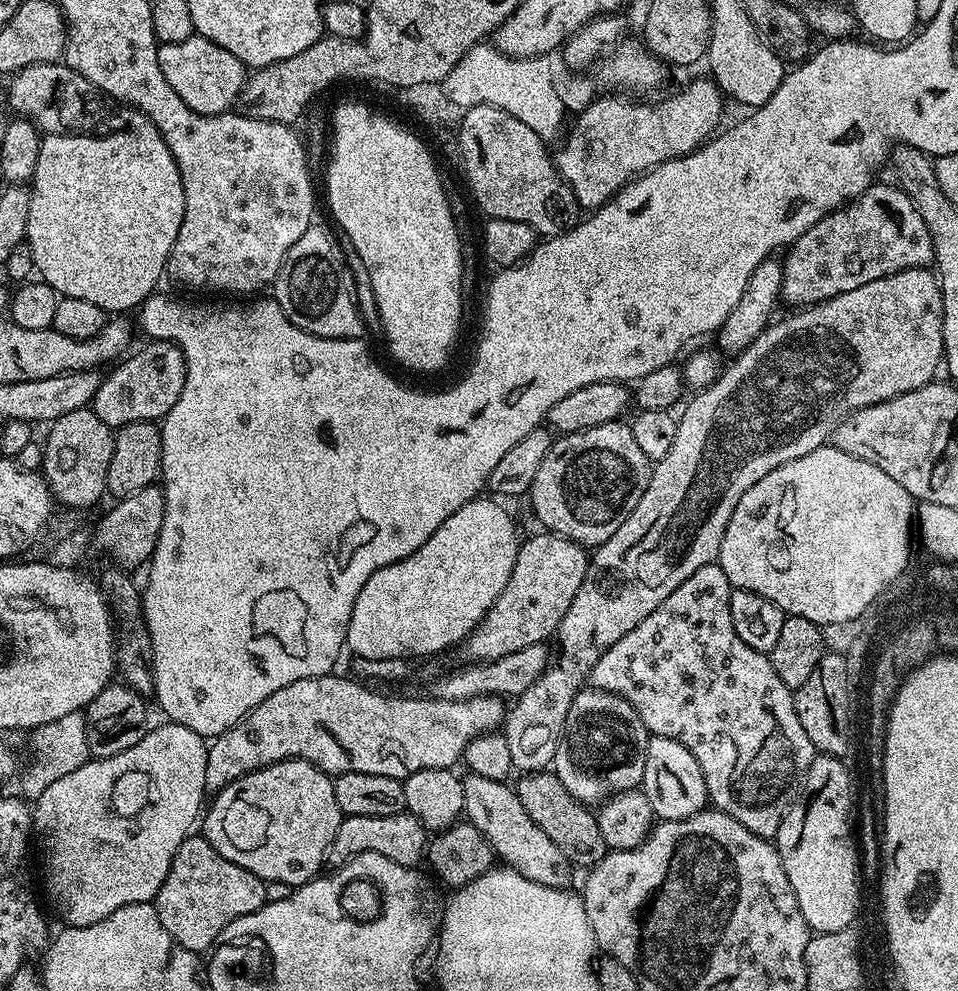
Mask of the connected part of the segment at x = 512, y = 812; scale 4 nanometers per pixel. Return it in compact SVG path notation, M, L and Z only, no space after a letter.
M471 774L463 777L462 802L467 823L473 824L490 842L493 853L500 856L507 867L513 868L522 878L530 878L530 882L538 882L542 886L567 889L572 880L574 865L572 861L550 842L550 838L526 814L526 809L518 798L515 787L503 780L491 780Z

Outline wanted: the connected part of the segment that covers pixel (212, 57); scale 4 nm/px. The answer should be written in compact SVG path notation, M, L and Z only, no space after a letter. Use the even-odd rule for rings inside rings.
M194 34L186 38L186 42L159 45L156 53L162 78L170 82L170 90L174 90L174 94L178 94L178 98L182 98L190 110L203 116L218 116L239 101L246 79L246 65L234 58L230 50L222 50L222 46Z

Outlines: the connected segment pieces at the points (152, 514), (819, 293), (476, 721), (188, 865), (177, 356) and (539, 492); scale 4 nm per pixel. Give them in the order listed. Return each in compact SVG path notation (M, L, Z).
M160 486L143 488L134 494L125 496L115 501L116 505L109 510L105 516L101 515L94 524L96 536L94 532L94 544L101 548L108 556L113 556L115 563L125 570L133 570L139 564L147 565L152 558L152 552L156 549L158 542L158 534L162 526L162 518L164 517L164 489Z
M873 183L872 187L866 189L855 200L847 201L843 206L829 212L827 216L821 218L818 222L814 222L814 226L810 226L810 230L806 230L806 234L802 234L787 249L788 257L783 257L782 263L784 273L782 274L782 288L780 295L783 303L796 304L792 306L811 306L813 304L821 304L824 300L834 298L838 294L846 294L846 290L858 290L858 286L866 286L866 282L878 282L878 278L886 278L890 274L898 274L902 270L910 270L911 268L928 268L936 259L934 254L934 242L930 238L930 230L926 228L926 222L922 220L922 214L918 214L918 210L914 206L914 202L902 191L895 183L880 184Z
M329 674L326 676L315 676L306 678L302 682L290 682L290 686L282 686L282 690L274 690L266 702L254 706L239 720L230 730L226 730L222 735L215 737L208 744L208 757L206 758L206 789L209 793L215 794L220 789L225 788L230 782L250 774L256 768L265 768L271 764L277 764L283 760L305 760L314 766L318 766L322 771L327 772L329 776L335 778L346 774L347 772L361 772L362 774L386 774L386 778L394 778L403 782L410 774L418 774L418 770L438 770L439 768L455 769L461 763L464 751L468 743L476 736L481 736L487 732L495 732L504 723L506 715L506 704L498 696L479 696L469 700L438 700L427 698L428 700L414 700L410 696L383 696L380 692L375 692L375 687L361 682L356 678L349 678L347 675L336 676Z
M190 834L178 846L170 874L166 874L162 890L158 890L154 901L156 913L173 945L203 954L230 922L254 914L264 905L264 885L265 881L250 874L250 870L242 870L230 858L222 858L203 835Z
M153 339L151 343L121 359L111 369L112 374L106 376L98 386L90 407L94 414L98 414L98 418L102 418L102 422L106 422L108 428L115 430L130 422L143 420L163 421L170 406L178 402L186 374L184 352L171 340Z
M613 422L594 426L590 430L570 432L561 435L553 443L552 449L542 458L542 466L538 466L538 474L534 477L530 501L536 516L543 527L558 536L564 536L576 544L598 546L630 518L630 510L638 506L638 498L646 494L648 480L652 477L653 465L642 454L638 441L634 439L631 427L624 422Z

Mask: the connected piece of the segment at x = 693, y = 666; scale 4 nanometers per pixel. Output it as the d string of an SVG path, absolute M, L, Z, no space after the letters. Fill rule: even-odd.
M713 562L702 566L702 570L694 570L694 574L690 574L690 578L686 578L686 582L682 582L682 586L678 586L678 590L674 590L674 594L670 594L670 598L666 598L666 602L662 602L662 606L658 606L658 610L654 610L650 618L642 618L642 622L638 622L638 626L634 626L630 634L618 638L618 642L614 642L614 646L606 649L602 658L594 662L590 684L591 687L601 688L626 698L626 702L630 702L630 706L638 710L638 718L642 718L651 735L665 736L674 742L682 742L682 746L686 746L686 750L694 754L698 766L702 766L702 778L706 778L708 798L715 811L724 812L730 818L742 822L742 826L746 826L746 830L754 834L772 838L775 837L778 826L782 826L782 818L798 799L806 774L812 765L812 759L818 753L810 738L806 738L802 722L798 722L798 714L794 710L793 689L784 685L778 674L774 674L772 661L765 653L746 646L746 642L738 638L738 630L734 630L734 622L730 618L730 594L733 590L732 583L726 578L719 563Z

